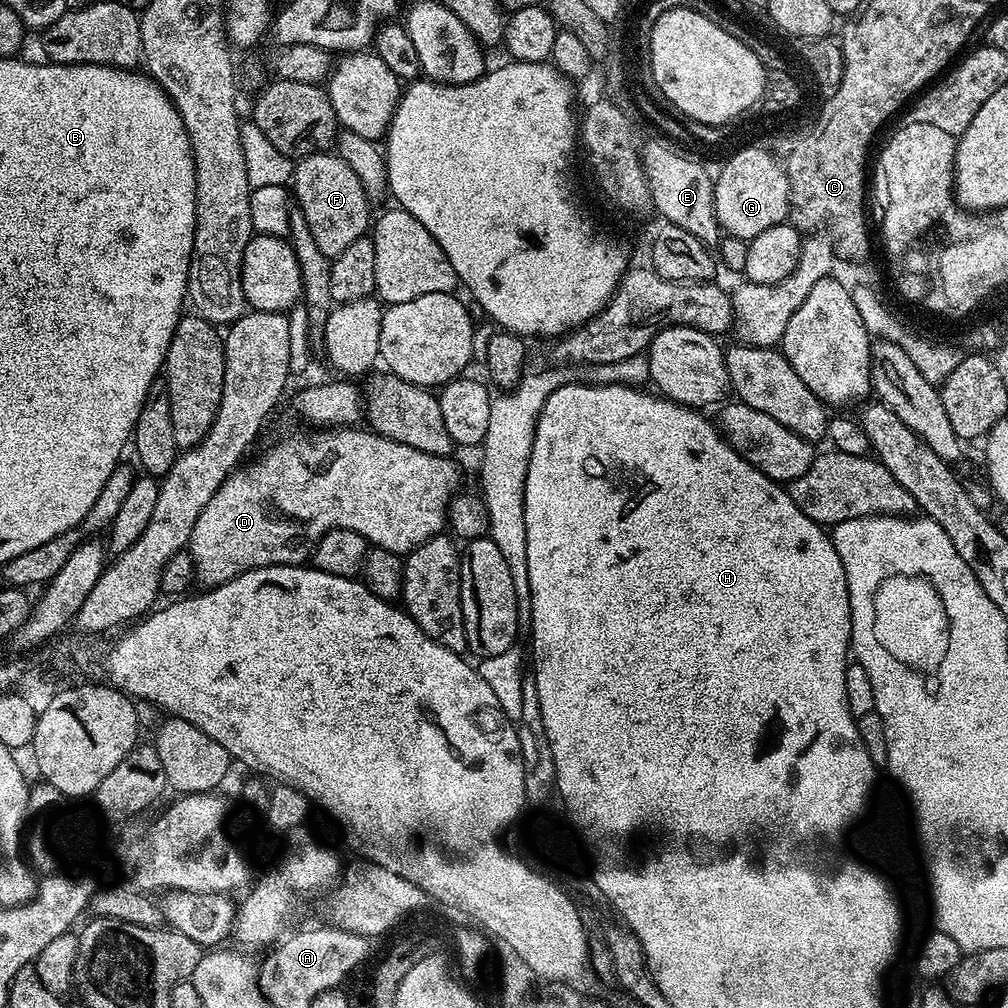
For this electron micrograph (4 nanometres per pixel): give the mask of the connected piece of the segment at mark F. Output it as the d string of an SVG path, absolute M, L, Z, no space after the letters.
M317 150L299 157L292 169L290 188L322 254L334 258L369 231L370 201L366 190L362 190L358 174L354 174L354 170L350 170L350 166L346 166L346 162L342 162L342 158L331 151Z

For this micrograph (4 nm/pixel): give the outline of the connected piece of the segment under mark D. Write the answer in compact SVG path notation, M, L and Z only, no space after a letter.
M360 426L329 428L327 430L312 430L309 432L312 432L309 436L288 436L285 440L280 440L277 444L270 445L257 460L249 459L243 466L231 472L226 478L226 482L222 482L222 486L218 486L214 498L210 498L210 502L206 502L202 514L198 514L198 522L194 522L194 530L190 534L187 546L187 551L191 552L192 561L196 567L196 580L199 583L204 583L201 585L215 586L224 584L228 580L242 575L244 572L249 572L255 568L265 568L271 564L303 565L311 557L312 549L315 548L317 542L327 532L335 528L354 530L359 536L364 537L369 545L382 550L390 550L397 554L413 552L422 542L439 536L445 531L448 502L461 487L460 468L455 464L455 459L452 456L422 454L422 450L414 450L414 446L402 446L402 442L394 442L390 438L380 436L377 432L365 430Z

